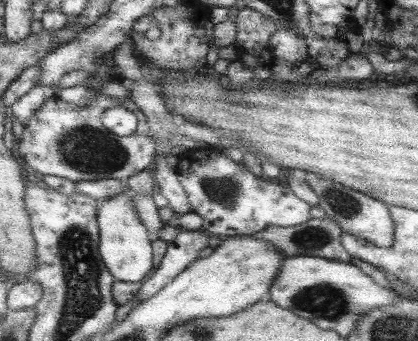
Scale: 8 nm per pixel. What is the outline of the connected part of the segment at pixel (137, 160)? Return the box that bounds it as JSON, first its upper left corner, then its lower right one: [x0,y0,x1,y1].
[18,94,157,182]

